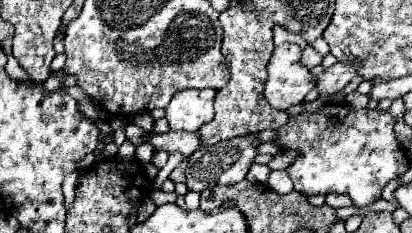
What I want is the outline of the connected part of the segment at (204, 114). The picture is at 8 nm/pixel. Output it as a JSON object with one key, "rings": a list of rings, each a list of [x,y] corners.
{"rings":[[[179,90],[167,106],[167,122],[171,130],[197,132],[201,124],[213,118],[215,90]]]}

